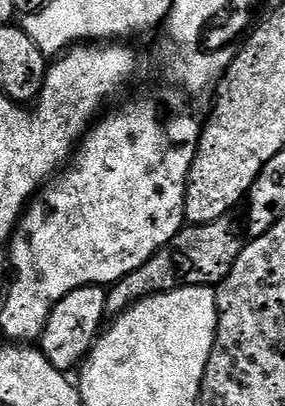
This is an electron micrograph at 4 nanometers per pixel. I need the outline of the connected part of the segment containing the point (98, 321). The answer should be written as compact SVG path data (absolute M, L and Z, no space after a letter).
M89 284L87 288L77 288L64 298L60 298L60 302L56 302L56 306L48 314L40 347L48 362L56 366L56 370L67 374L73 373L73 368L75 367L75 371L89 356L90 349L94 347L103 331L102 320L107 319L106 294L107 289L96 284Z

